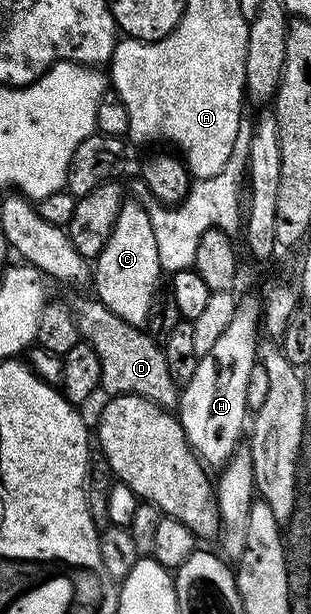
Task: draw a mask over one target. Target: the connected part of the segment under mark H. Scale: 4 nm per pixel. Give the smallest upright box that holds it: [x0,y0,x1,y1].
[179,307,260,466]

